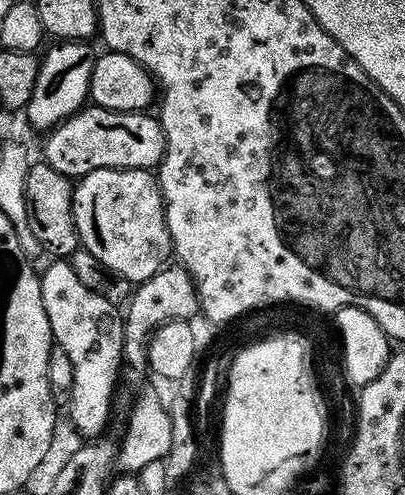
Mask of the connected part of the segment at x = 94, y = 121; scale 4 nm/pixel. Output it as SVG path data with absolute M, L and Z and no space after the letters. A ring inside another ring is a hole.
M90 105L64 120L48 136L43 152L46 165L68 178L78 178L95 169L156 169L163 160L163 128L147 112L115 112Z

